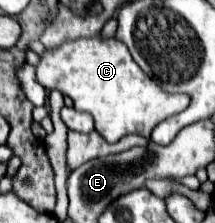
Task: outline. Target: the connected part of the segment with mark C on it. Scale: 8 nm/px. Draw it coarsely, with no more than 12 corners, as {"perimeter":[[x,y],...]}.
{"perimeter":[[102,34],[46,48],[36,78],[106,142],[188,106]]}

